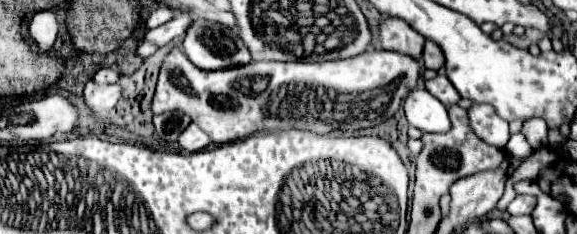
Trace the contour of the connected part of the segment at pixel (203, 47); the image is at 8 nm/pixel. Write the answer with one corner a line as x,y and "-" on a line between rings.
194,20
182,40
182,50
202,70
242,66
252,60
240,36
218,22

